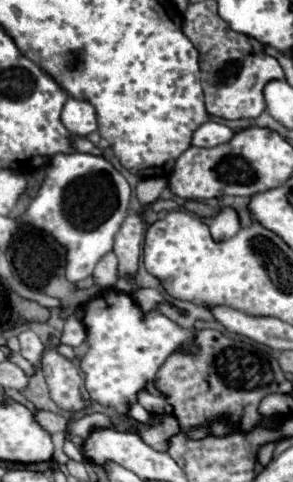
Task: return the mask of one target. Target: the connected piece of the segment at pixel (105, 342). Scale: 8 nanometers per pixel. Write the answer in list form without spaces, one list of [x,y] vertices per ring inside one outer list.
[[[104,290],[84,306],[84,326],[90,350],[80,360],[84,370],[84,384],[92,400],[102,406],[114,406],[118,414],[126,414],[128,402],[136,402],[136,392],[144,388],[146,380],[154,380],[158,366],[178,348],[192,346],[194,330],[184,330],[160,312],[142,314],[128,294]]]

